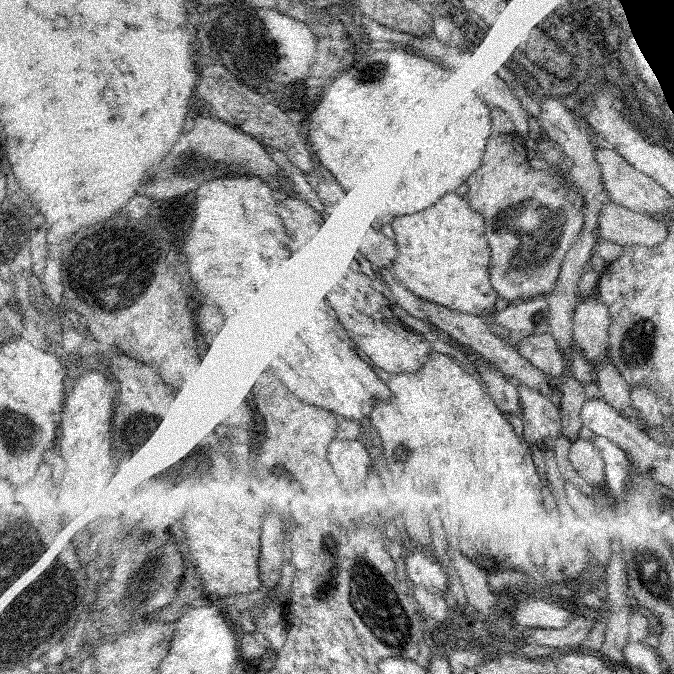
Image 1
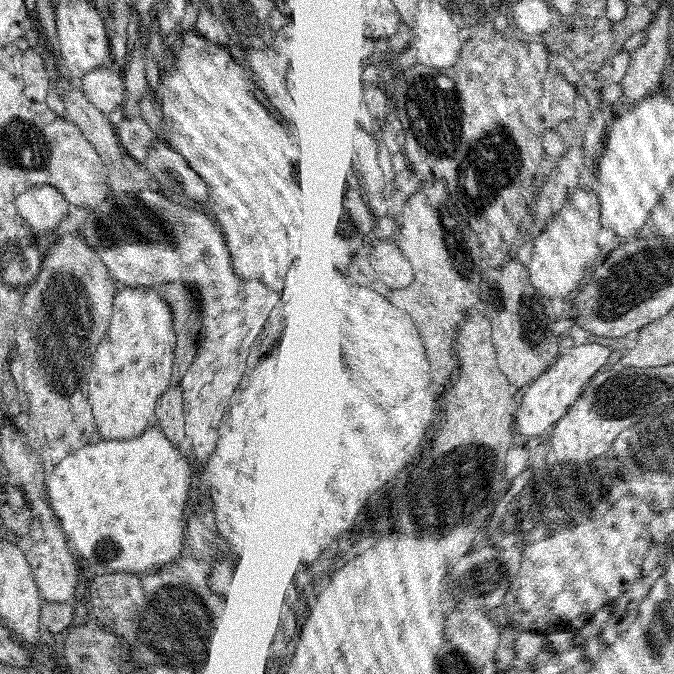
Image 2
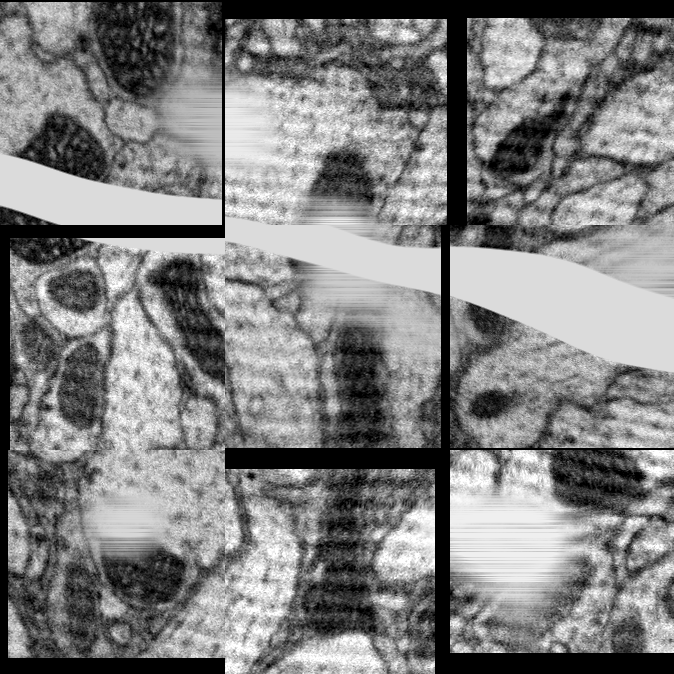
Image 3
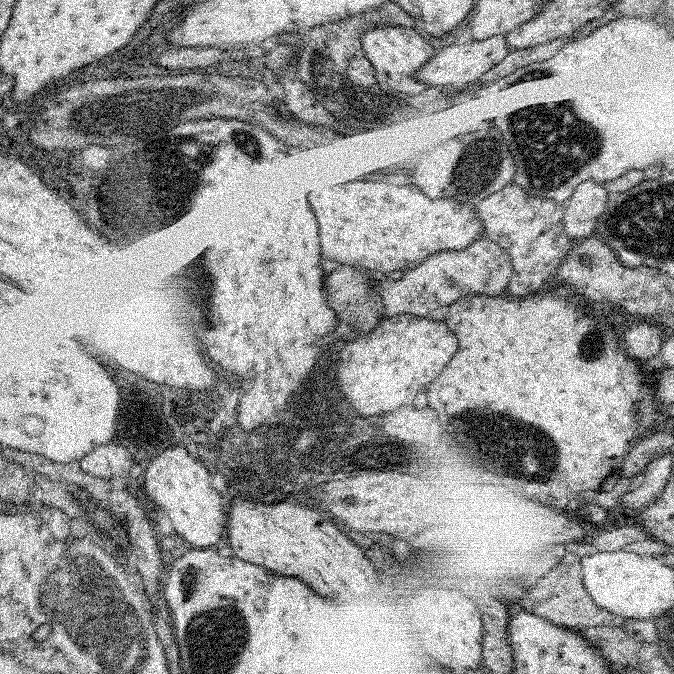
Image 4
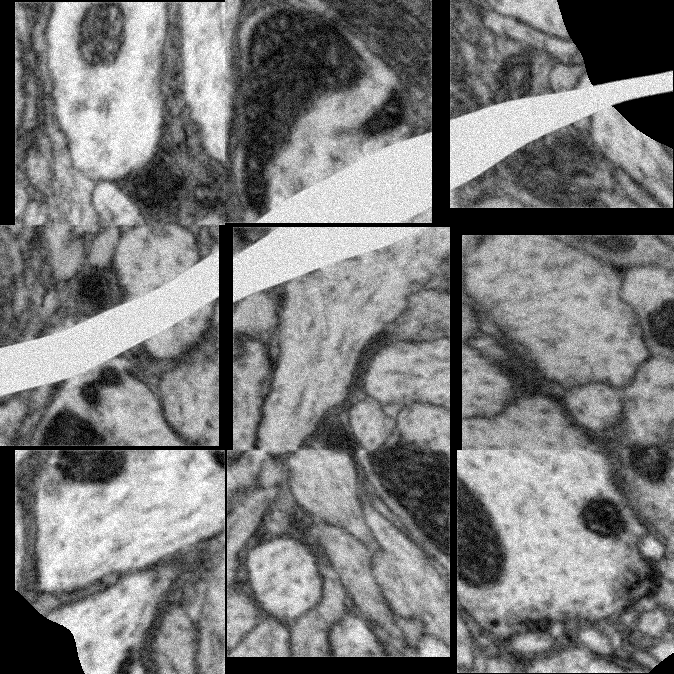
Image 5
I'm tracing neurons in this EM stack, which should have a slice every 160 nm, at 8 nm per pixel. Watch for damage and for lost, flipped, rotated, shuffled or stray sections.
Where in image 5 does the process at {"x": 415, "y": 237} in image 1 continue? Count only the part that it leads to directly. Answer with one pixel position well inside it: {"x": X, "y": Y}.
{"x": 557, "y": 300}

